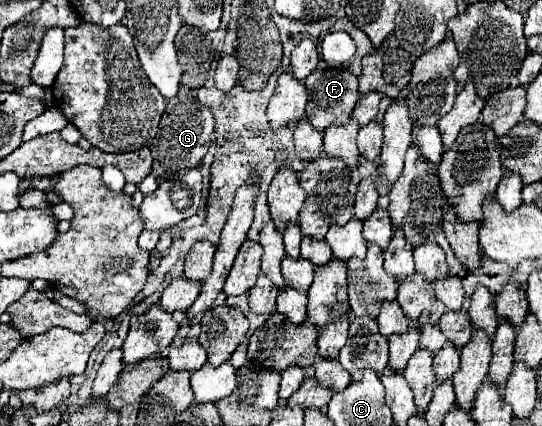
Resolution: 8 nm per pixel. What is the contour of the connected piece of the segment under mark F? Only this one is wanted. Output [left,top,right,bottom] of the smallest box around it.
[305,69,361,131]

